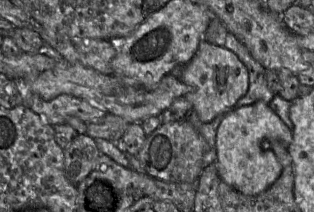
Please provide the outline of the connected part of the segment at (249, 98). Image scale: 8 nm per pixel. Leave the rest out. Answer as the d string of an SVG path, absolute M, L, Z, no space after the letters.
M227 34L225 48L234 52L240 61L245 65L249 74L249 88L247 93L236 103L236 108L251 105L257 101L270 103L275 96L266 81L266 69L257 62L243 43L241 43L233 34Z

